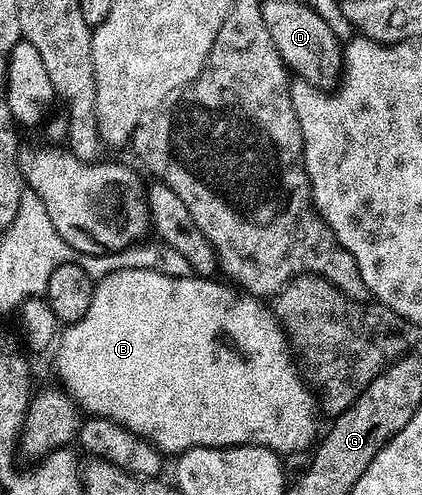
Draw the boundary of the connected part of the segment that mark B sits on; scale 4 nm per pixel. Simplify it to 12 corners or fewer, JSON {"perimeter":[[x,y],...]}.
{"perimeter":[[115,270],[59,335],[81,411],[165,455],[318,438],[261,299]]}

